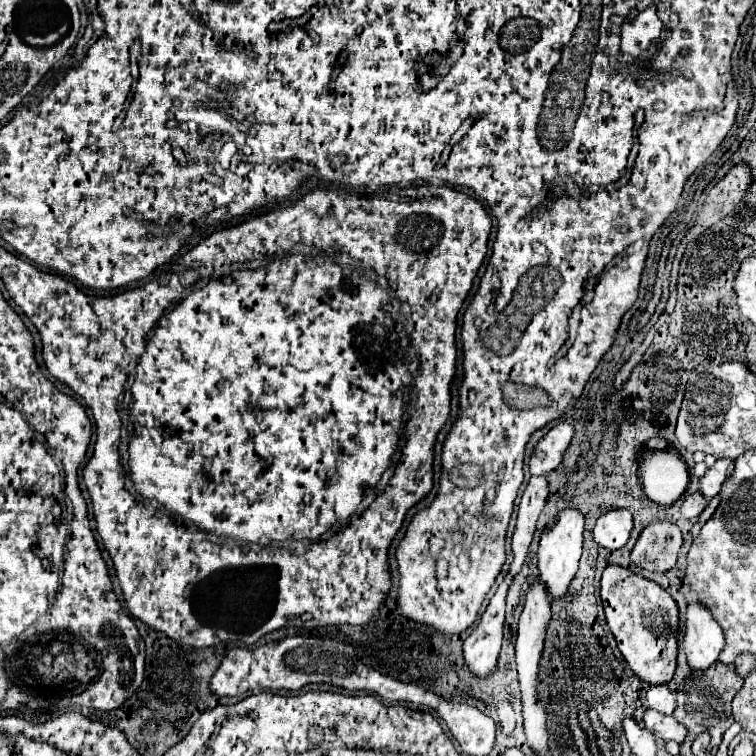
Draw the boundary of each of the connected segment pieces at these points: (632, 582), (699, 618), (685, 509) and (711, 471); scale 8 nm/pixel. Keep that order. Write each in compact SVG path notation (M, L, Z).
M608 564L602 580L602 604L606 622L618 642L618 648L632 668L632 672L648 684L666 684L676 670L676 634L678 634L678 606L672 596L656 582L640 578L630 570Z
M690 602L686 608L686 622L682 644L692 670L702 670L718 660L724 634L710 610L700 602Z
M692 492L688 494L684 500L682 500L682 506L680 506L680 514L686 518L686 520L696 520L698 514L706 508L708 500L700 494L700 492Z
M728 458L716 460L716 464L714 464L712 468L708 468L706 474L700 478L700 482L698 482L700 492L702 492L708 500L714 498L714 496L720 492L722 482L732 474L732 470L734 470L734 460L728 460Z

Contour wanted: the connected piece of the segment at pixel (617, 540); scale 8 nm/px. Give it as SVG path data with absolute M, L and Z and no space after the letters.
M618 508L604 512L594 526L594 542L608 550L622 548L632 532L632 514L630 510Z

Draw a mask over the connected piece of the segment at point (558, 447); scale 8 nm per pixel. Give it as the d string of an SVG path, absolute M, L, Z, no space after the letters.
M562 420L554 428L550 428L548 434L542 440L538 440L538 444L532 450L530 474L544 476L550 470L558 468L562 460L562 452L568 448L572 434L574 434L574 428L568 420Z

